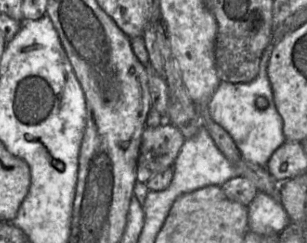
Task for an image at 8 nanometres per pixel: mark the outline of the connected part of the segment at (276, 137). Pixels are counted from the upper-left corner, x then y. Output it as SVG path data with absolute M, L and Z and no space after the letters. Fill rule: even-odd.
M272 48L266 49L261 57L257 77L249 83L220 82L208 104L212 120L220 125L233 139L243 158L260 166L266 166L274 151L286 142L283 120L275 102L268 78L268 63ZM263 96L268 101L266 109L256 106L256 99Z

